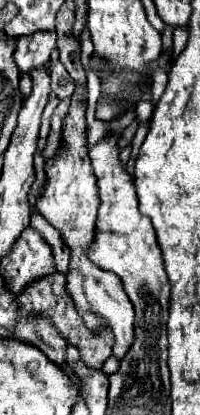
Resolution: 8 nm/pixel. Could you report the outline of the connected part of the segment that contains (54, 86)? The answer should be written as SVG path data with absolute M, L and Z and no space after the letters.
M59 60L49 62L49 72L52 93L61 100L70 98L75 91L75 84L63 64Z

